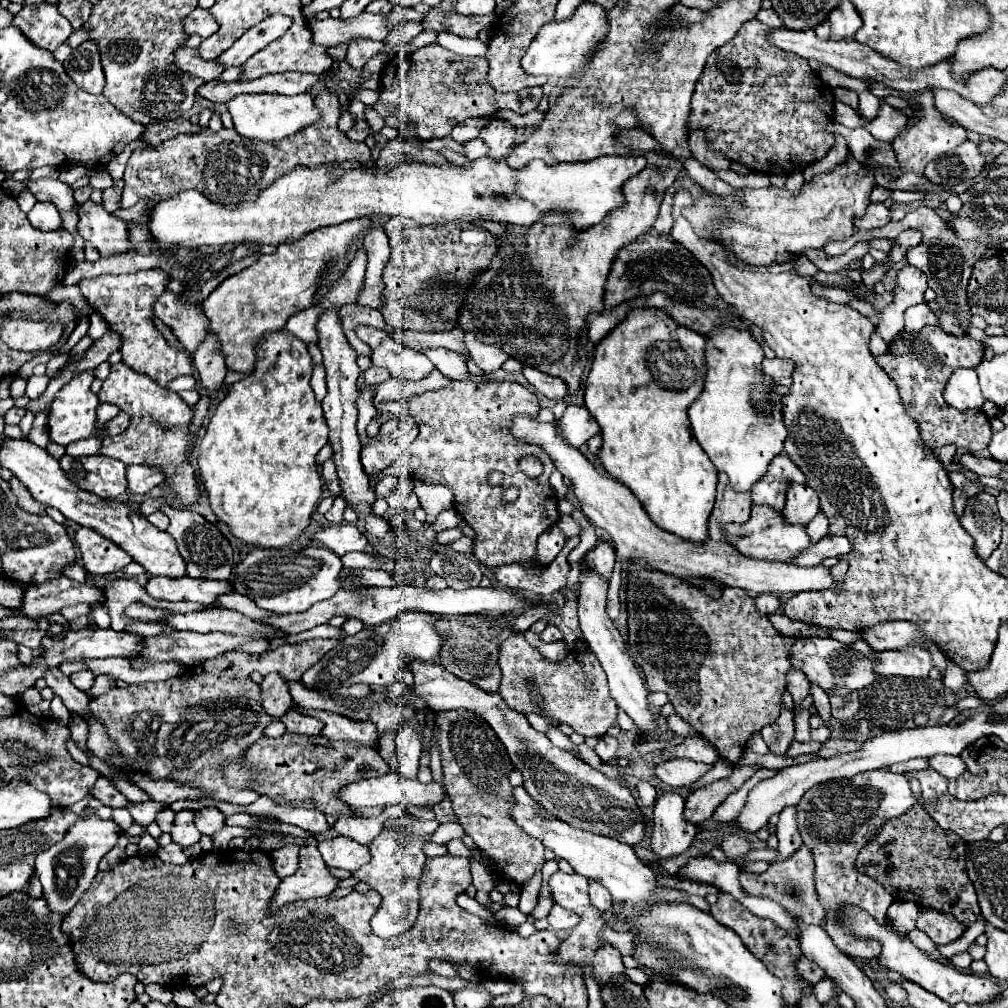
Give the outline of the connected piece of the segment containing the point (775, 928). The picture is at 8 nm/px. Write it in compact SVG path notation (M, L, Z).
M721 895L719 901L711 907L711 915L725 927L733 929L741 941L745 943L745 947L757 957L761 959L769 969L771 973L775 973L783 985L787 985L787 991L783 991L783 999L789 1001L791 1005L797 1003L801 999L801 985L795 981L797 977L797 971L795 971L795 961L801 957L801 949L799 949L799 943L797 939L793 937L793 933L785 933L779 925L773 925L773 921L767 921L767 919L759 919L755 915L751 915L741 903L737 903L731 895Z

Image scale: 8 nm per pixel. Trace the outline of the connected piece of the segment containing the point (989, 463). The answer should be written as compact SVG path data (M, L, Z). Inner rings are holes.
M963 453L963 455L959 457L959 461L961 461L967 469L975 471L977 475L991 475L991 477L999 477L1001 467L1005 467L1003 463L999 463L999 461L995 461L995 459L979 459L979 457L971 455L971 453Z

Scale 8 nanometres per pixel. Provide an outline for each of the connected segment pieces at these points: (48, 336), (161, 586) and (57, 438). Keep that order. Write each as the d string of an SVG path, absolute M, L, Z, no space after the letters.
M15 319L7 321L1 331L1 339L11 349L21 351L47 351L53 347L63 333L61 325L53 325L49 321L29 321L29 319Z
M149 577L145 589L155 599L167 601L201 601L213 605L215 597L231 591L229 581L211 581L211 579L171 579L171 577Z
M93 373L77 375L71 383L67 383L57 393L55 401L51 403L51 411L49 411L49 437L55 443L67 445L71 441L89 439L89 437L95 435L95 431L97 431L97 407L99 407L99 399L89 389L91 381L93 381Z

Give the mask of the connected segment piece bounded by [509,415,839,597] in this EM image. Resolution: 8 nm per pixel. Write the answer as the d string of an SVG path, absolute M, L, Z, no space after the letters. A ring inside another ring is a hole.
M519 415L519 417L513 417L509 433L513 433L513 437L519 437L521 441L525 441L529 445L537 445L539 449L543 449L551 457L555 469L563 477L571 479L573 493L581 505L581 511L585 513L585 517L591 523L605 529L613 537L617 557L623 557L623 559L641 557L651 567L655 567L663 573L671 573L671 575L677 575L683 579L711 577L727 587L739 587L745 591L753 591L757 595L759 593L773 593L779 597L779 595L795 595L801 591L821 591L821 589L837 589L839 587L839 583L831 575L831 569L825 565L799 567L789 561L759 561L759 559L743 557L733 545L729 545L725 541L707 539L705 543L691 543L691 541L685 541L677 535L671 535L669 531L659 529L645 513L639 499L619 481L601 475L585 459L585 455L579 449L571 447L557 433L557 427L553 423L541 423L537 417L533 419L533 417Z

